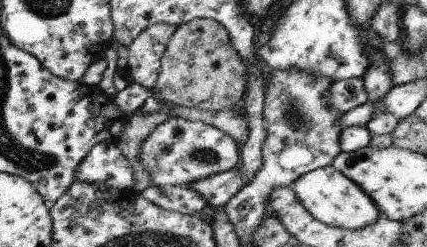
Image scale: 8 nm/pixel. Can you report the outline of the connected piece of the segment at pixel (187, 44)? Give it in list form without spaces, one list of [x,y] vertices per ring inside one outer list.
[[[213,19],[179,25],[160,60],[154,92],[167,103],[218,111],[238,108],[246,90],[246,68],[233,48],[227,29]]]

